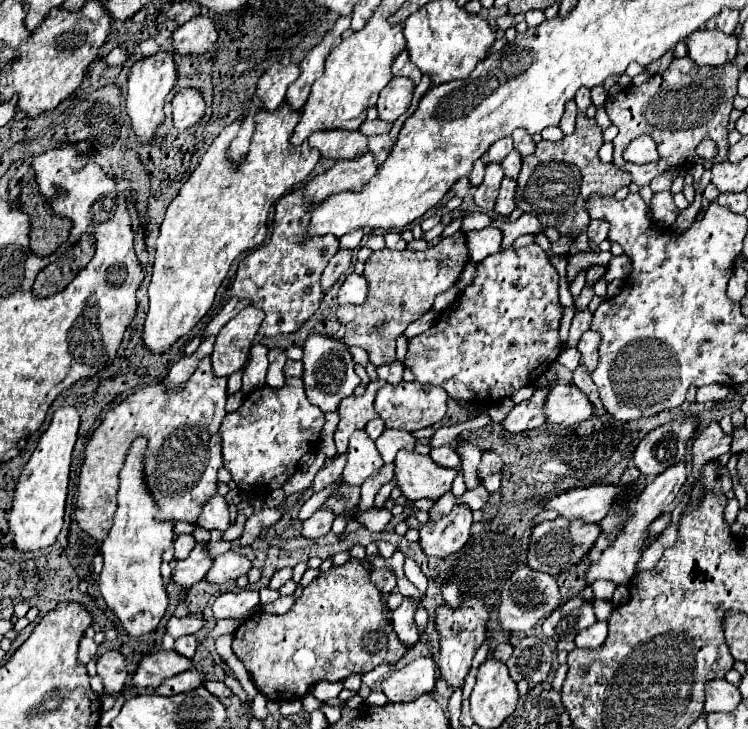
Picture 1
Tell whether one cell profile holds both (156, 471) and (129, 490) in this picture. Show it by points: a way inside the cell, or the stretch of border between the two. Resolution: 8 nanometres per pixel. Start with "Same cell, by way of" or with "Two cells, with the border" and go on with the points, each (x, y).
Two cells, with the border (148, 445), (145, 460), (145, 478), (147, 486), (150, 488), (152, 497), (155, 497), (156, 503), (158, 504)

